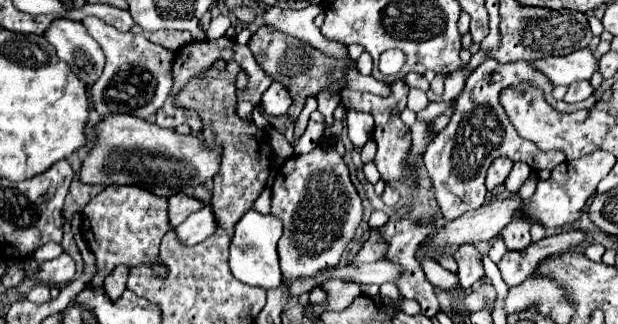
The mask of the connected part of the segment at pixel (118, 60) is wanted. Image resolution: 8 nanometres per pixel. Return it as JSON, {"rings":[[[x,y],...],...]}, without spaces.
{"rings":[[[100,17],[82,19],[88,33],[98,41],[106,55],[106,67],[100,79],[90,89],[92,103],[96,111],[104,117],[108,113],[126,113],[146,121],[156,119],[156,111],[172,93],[172,61],[174,53],[162,45],[156,45],[142,35],[120,33],[118,29],[106,25]]]}

